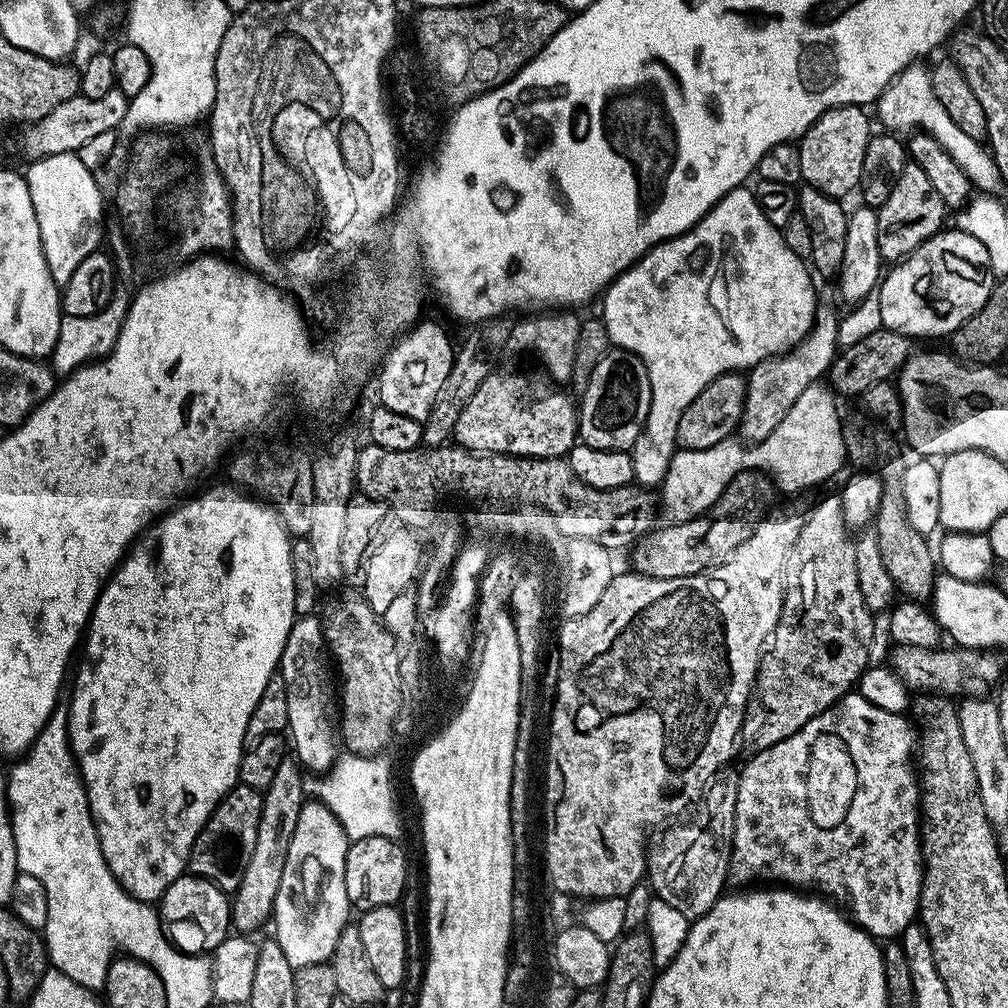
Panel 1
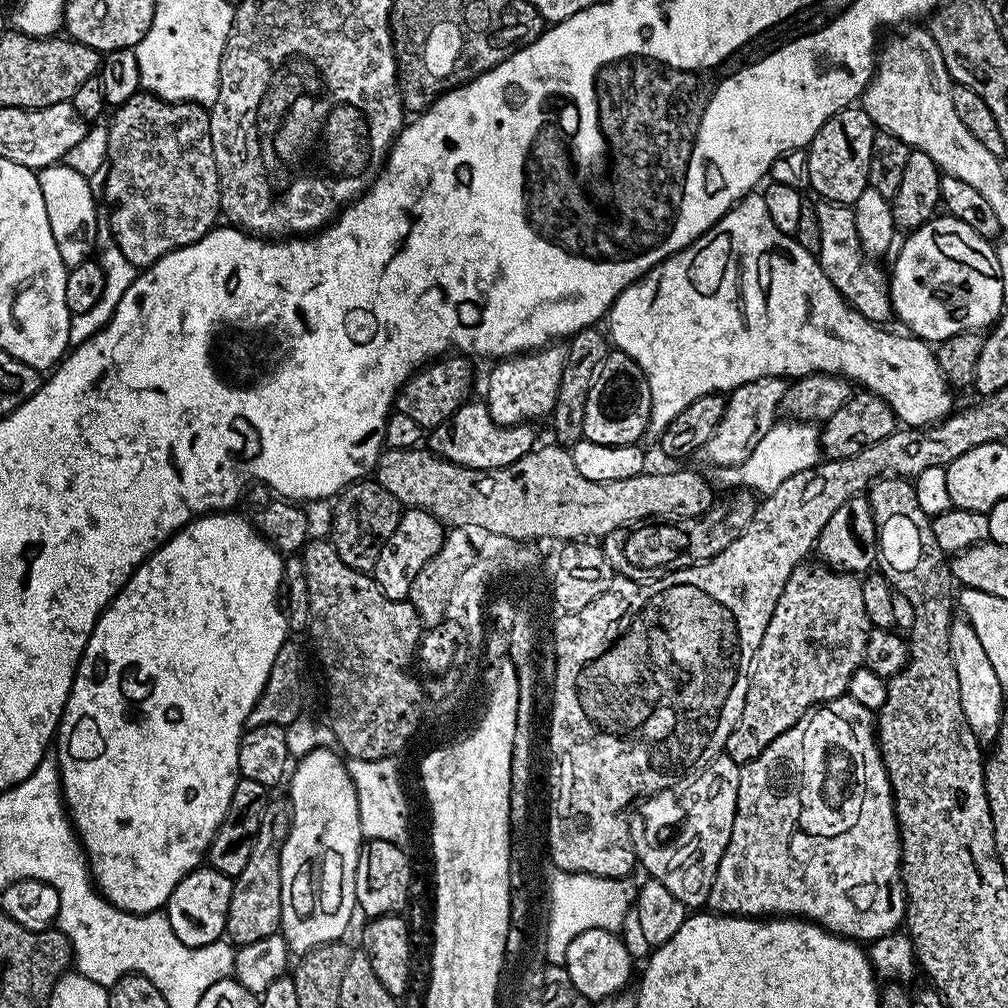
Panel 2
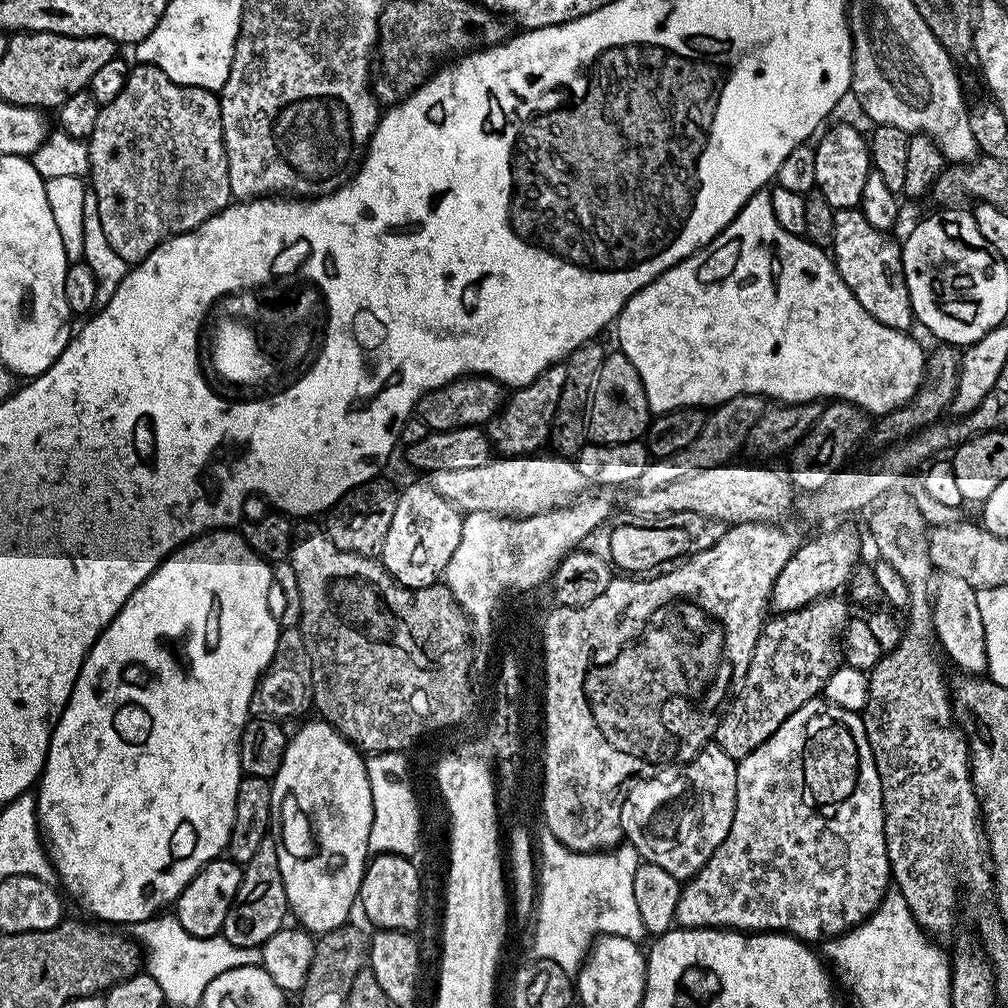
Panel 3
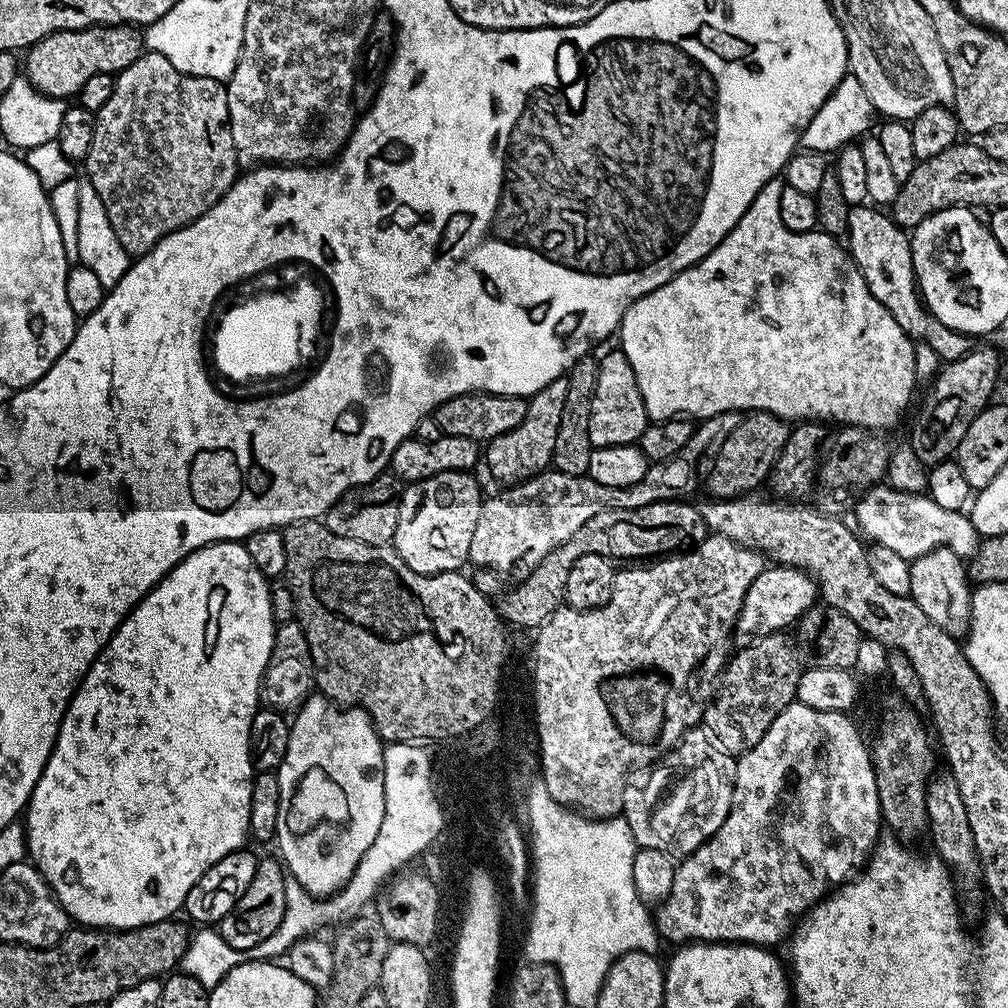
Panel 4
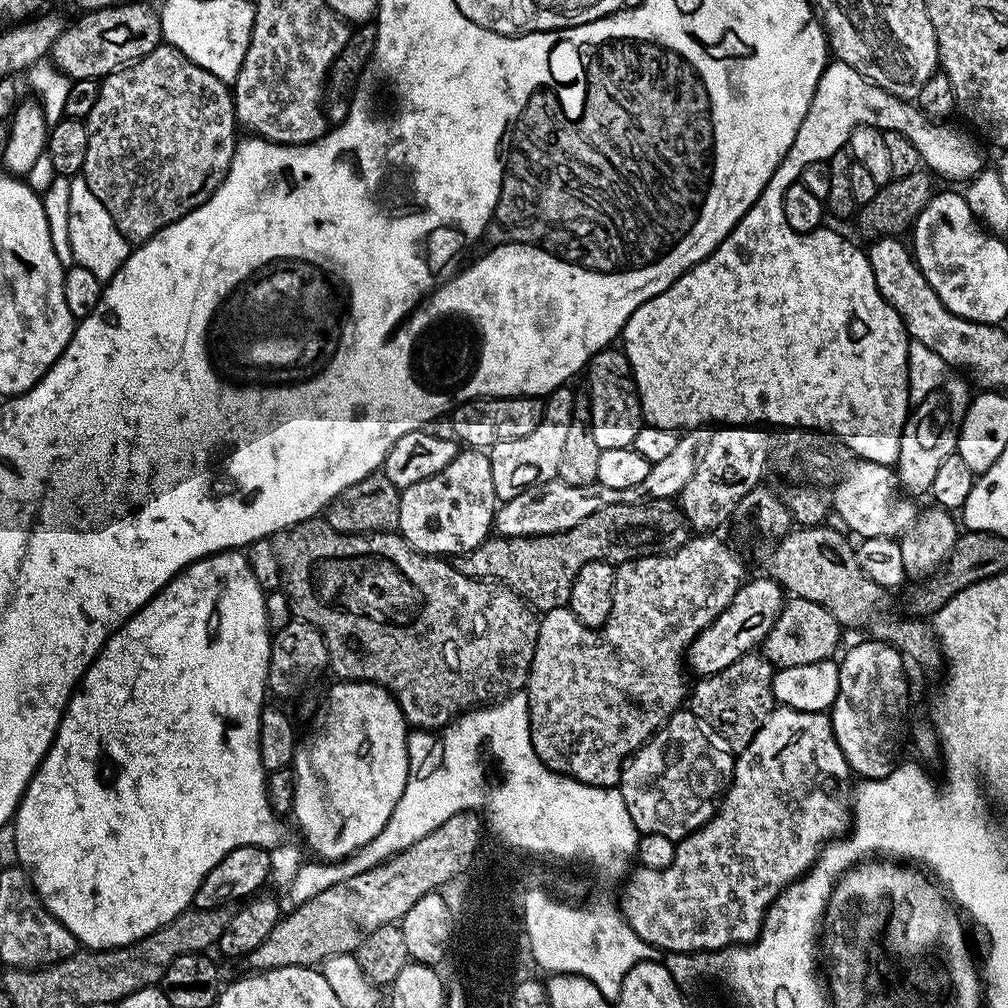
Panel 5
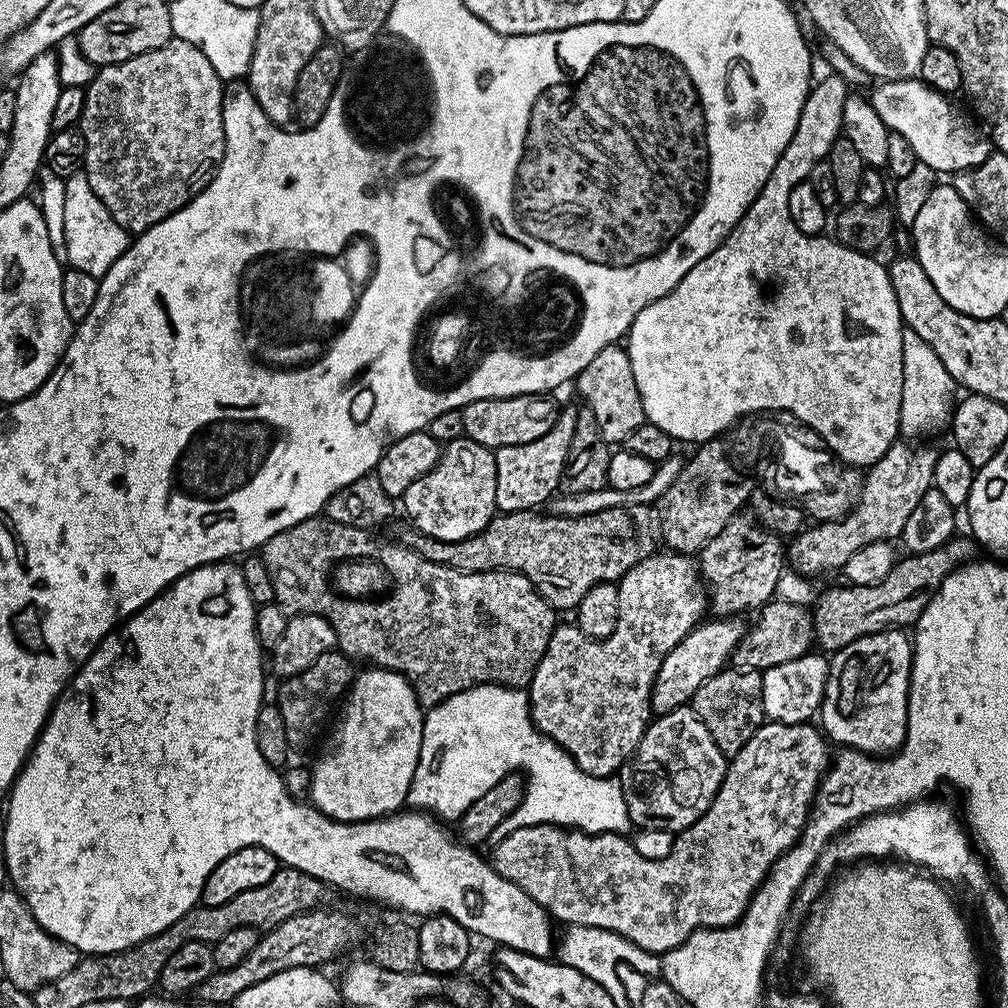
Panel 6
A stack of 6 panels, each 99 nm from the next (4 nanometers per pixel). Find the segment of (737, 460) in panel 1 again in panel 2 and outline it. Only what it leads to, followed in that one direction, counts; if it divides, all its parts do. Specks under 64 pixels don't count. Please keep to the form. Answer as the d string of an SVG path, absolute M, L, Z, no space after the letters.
M780 420L767 432L751 456L738 467L721 469L720 476L730 488L742 487L753 490L759 495L771 495L793 474L801 473L819 463L822 445L819 429L810 422Z

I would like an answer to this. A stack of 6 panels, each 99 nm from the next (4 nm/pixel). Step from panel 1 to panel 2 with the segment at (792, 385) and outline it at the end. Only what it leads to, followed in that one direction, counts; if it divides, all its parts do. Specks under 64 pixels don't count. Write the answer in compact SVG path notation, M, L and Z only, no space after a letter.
M763 376L749 384L743 384L727 393L724 402L724 413L722 422L710 434L710 442L706 442L702 449L705 456L712 464L717 464L717 469L738 467L740 463L746 462L762 441L768 431L777 423L781 415L780 403L782 394L786 394L789 381L783 377Z

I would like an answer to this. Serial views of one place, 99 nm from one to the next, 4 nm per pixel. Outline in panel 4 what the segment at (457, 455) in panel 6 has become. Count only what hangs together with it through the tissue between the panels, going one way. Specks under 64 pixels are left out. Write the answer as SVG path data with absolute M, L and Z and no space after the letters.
M443 472L420 480L417 484L408 484L401 491L398 506L398 530L394 530L391 547L414 570L423 576L433 576L439 572L458 572L469 563L470 542L473 541L474 526L482 503L480 484L472 472Z

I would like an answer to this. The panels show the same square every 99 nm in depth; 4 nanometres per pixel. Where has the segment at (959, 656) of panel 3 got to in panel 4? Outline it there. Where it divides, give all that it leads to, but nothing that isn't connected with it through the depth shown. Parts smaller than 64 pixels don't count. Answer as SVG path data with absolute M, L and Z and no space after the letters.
M934 548L911 561L908 595L920 607L922 614L926 614L934 626L942 626L946 634L957 638L967 637L972 617L972 594L965 561L954 554L952 549Z

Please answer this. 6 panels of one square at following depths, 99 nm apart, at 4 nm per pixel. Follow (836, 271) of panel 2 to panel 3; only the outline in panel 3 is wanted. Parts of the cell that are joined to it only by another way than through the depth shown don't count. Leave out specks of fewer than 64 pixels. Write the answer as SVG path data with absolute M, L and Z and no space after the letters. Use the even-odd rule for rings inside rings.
M838 208L834 214L834 238L831 255L840 277L850 286L854 298L862 302L862 310L870 318L878 318L882 326L908 332L914 324L910 294L906 290L904 257L899 243L891 240L888 232L878 230L866 222L859 208ZM911 326L911 327L910 327Z

